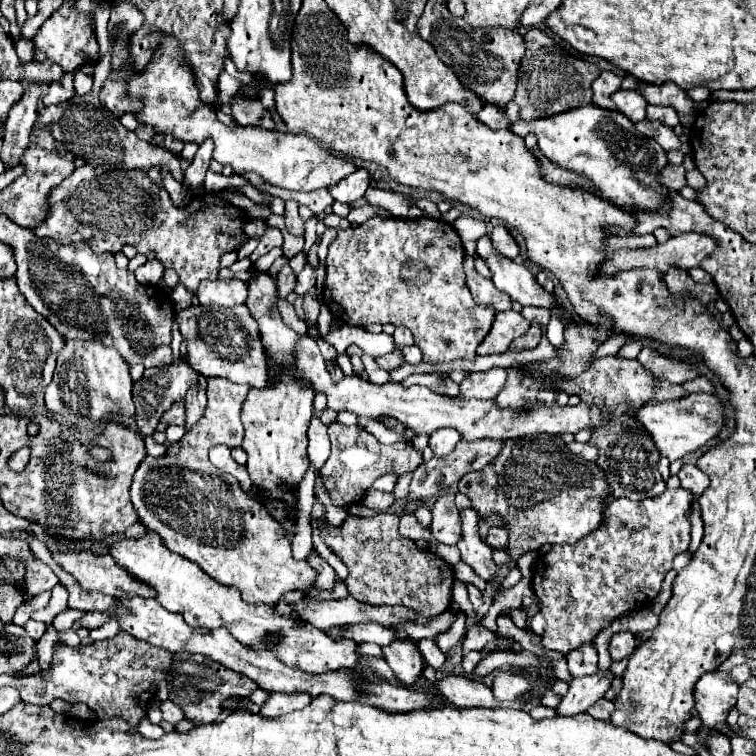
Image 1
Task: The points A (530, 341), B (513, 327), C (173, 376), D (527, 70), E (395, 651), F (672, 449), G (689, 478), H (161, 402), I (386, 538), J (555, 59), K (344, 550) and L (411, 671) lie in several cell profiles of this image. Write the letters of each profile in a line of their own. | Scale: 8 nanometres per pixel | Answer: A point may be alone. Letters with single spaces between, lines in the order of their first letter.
A
B
C H
D J
E L
F
G
I K

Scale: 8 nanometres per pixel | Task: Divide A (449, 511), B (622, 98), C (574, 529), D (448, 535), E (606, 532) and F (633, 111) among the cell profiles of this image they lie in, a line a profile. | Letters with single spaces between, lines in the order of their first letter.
A D
B F
C
E

